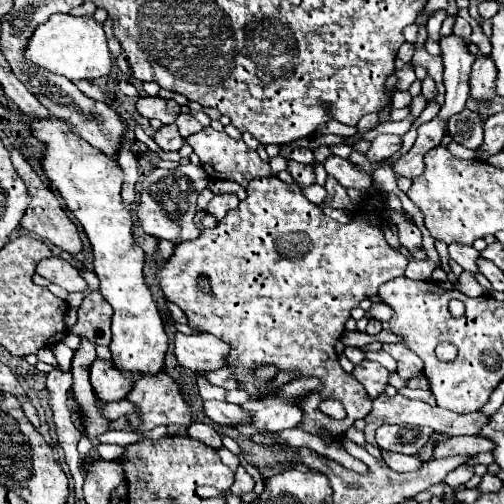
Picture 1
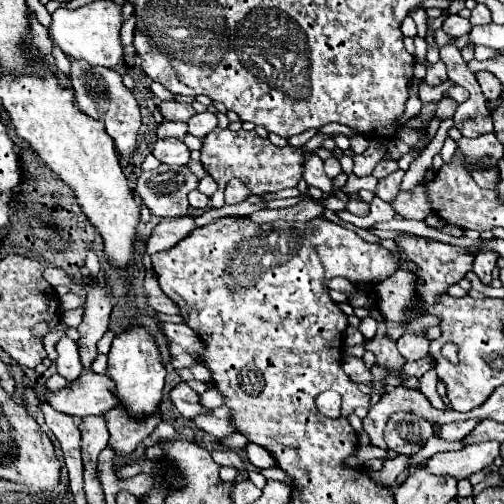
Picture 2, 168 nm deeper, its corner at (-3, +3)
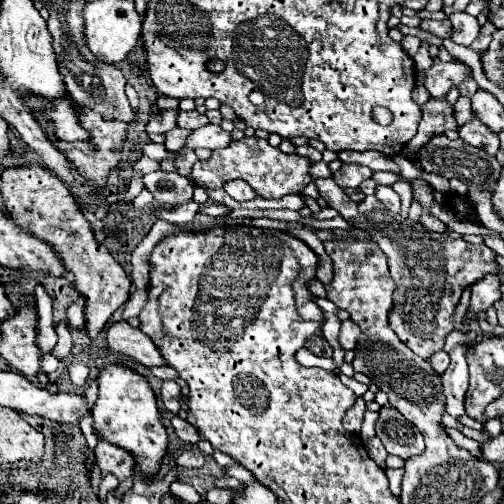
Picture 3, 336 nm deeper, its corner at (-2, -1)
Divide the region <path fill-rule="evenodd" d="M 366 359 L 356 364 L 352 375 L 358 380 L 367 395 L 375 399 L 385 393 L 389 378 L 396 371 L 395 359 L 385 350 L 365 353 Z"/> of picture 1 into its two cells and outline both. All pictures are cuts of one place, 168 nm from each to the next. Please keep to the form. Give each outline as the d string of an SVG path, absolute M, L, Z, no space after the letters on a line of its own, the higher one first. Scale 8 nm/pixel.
M385 350L370 351L365 353L366 359L379 362L384 368L390 370L392 373L396 371L395 359L389 355Z
M365 359L355 365L352 375L361 383L367 395L375 399L385 393L392 372L379 362Z

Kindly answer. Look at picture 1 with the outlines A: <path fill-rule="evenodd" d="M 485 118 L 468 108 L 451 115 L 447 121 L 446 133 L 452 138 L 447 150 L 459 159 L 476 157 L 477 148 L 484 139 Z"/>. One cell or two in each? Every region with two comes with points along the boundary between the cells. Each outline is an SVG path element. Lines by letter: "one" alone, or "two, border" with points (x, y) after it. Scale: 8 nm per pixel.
A: two, border (452, 141), (456, 141), (475, 151)

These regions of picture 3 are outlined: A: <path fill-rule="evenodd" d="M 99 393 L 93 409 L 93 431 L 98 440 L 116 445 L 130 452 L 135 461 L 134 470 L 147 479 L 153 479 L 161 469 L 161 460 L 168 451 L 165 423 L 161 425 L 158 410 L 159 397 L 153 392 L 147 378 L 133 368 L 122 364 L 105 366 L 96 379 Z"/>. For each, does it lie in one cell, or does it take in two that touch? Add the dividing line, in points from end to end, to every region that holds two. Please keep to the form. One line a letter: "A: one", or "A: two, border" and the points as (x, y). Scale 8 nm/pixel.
A: one

